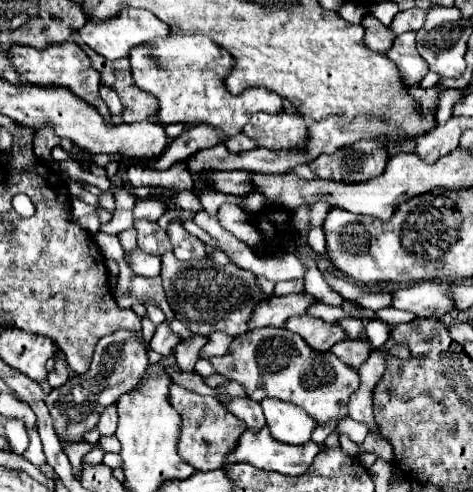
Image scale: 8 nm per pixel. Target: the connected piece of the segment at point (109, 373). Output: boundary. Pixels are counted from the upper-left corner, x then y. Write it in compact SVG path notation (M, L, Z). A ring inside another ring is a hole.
M119 330L111 336L105 336L95 348L89 372L85 372L83 376L75 374L71 380L67 380L65 386L55 388L45 396L45 404L53 418L55 432L63 442L81 442L83 434L97 426L101 412L107 406L115 404L123 392L129 392L137 386L137 382L145 374L145 368L149 366L141 342L141 338L127 330Z

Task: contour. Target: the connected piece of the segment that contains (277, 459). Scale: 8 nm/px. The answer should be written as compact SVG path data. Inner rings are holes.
M263 428L261 432L243 432L243 440L239 440L239 448L227 456L227 464L249 462L255 468L273 470L285 476L301 476L311 466L313 458L323 450L323 444L307 442L303 446L283 444Z

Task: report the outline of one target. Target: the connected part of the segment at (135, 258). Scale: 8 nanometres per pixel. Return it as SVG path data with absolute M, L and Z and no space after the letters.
M135 248L135 252L125 254L125 262L139 276L159 276L161 270L161 260L157 256L143 252L141 248Z

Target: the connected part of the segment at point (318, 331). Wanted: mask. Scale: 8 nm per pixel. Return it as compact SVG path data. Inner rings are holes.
M313 316L293 318L285 324L285 328L299 334L303 340L307 340L307 344L311 344L311 348L317 348L319 352L327 352L333 348L333 344L347 338L345 330L341 326L329 324L329 322L313 318Z

